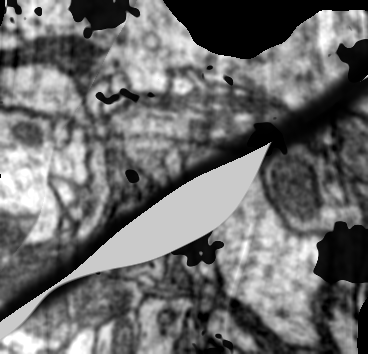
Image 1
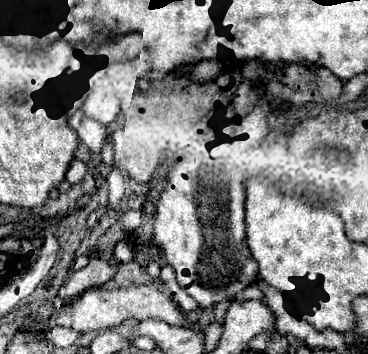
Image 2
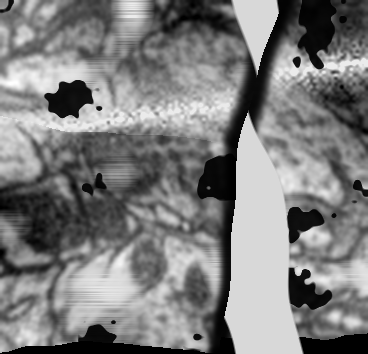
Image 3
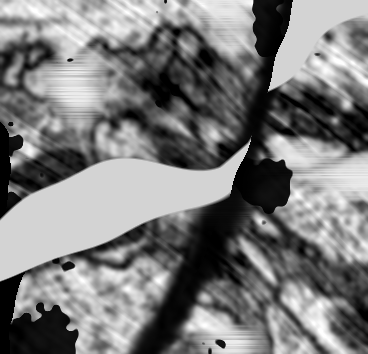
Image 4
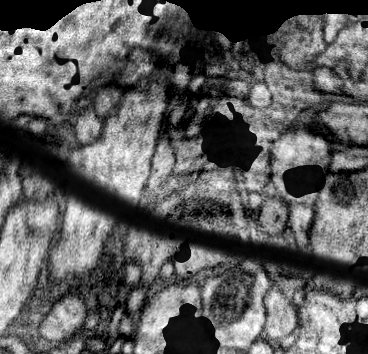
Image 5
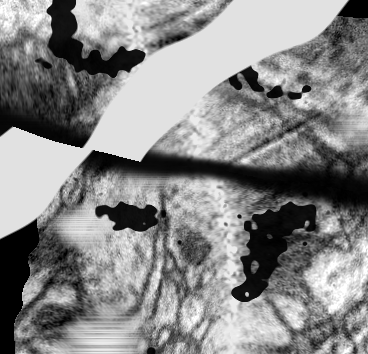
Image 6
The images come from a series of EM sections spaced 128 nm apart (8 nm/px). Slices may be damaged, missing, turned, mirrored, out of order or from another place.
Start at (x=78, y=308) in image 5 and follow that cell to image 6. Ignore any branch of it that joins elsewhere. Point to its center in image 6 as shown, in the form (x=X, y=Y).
(x=167, y=307)

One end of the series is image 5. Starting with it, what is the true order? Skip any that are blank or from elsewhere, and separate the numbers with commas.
5, 3, 1, 6, 2, 4

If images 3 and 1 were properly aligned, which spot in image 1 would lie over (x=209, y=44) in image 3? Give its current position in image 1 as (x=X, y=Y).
(x=163, y=115)

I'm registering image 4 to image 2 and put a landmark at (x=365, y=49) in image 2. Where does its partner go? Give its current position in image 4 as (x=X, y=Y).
(x=38, y=34)

